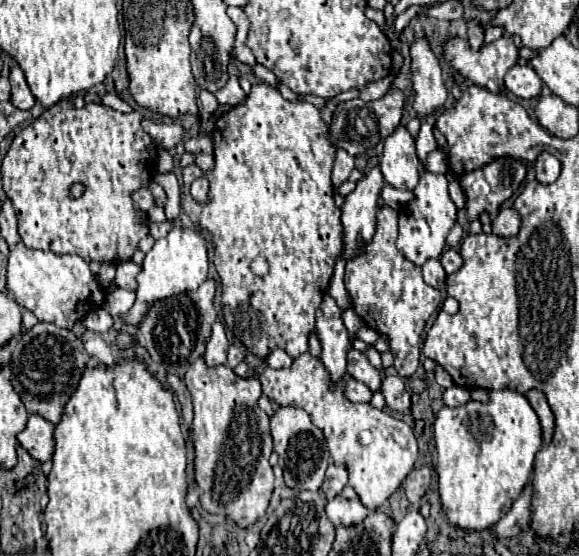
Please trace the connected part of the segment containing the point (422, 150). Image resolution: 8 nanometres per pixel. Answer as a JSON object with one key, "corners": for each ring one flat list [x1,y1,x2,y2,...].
{"corners":[[423,120,423,124,421,124,419,136,415,140,415,146,417,146,417,156,419,156,421,162,427,160,429,152,437,150,437,142,435,142,435,136,433,136,433,126,427,120]]}

